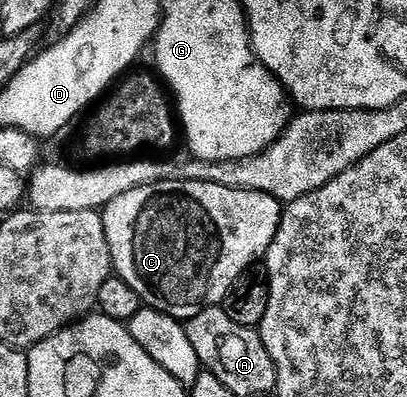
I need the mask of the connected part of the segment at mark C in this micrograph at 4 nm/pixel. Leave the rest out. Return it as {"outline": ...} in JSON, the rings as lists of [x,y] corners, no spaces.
{"outline":[[[168,179],[155,185],[143,185],[139,189],[131,189],[131,193],[123,193],[123,197],[115,197],[115,201],[111,201],[101,211],[101,220],[103,229],[107,233],[107,243],[111,249],[116,278],[127,281],[127,285],[131,285],[131,289],[135,289],[135,293],[139,293],[144,306],[154,307],[157,311],[184,321],[203,313],[208,307],[224,304],[225,298],[231,293],[233,284],[239,281],[239,277],[258,261],[264,260],[265,254],[269,252],[271,241],[275,241],[275,233],[281,224],[282,214],[283,204],[267,193],[227,189],[223,185],[215,185],[207,181]]]}

